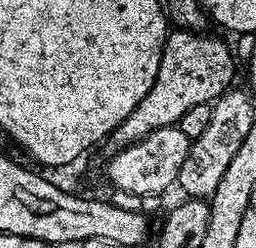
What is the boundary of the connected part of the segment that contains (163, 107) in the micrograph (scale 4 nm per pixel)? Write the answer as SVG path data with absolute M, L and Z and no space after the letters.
M175 28L167 36L160 55L160 71L156 71L156 79L148 95L144 95L144 99L136 103L132 115L128 115L128 119L124 119L124 123L120 123L120 127L110 133L108 141L114 144L115 150L136 143L157 129L177 126L184 111L210 105L235 84L236 57L231 46L229 49L220 38L206 35L202 31Z

